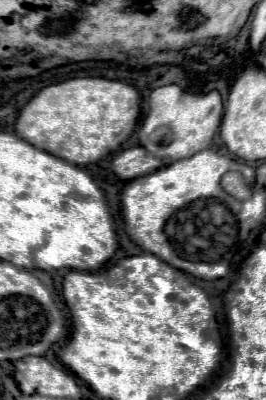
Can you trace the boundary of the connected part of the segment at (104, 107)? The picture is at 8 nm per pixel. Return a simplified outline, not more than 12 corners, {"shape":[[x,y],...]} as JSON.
{"shape":[[103,77],[34,94],[16,134],[86,166],[132,134],[140,94]]}

